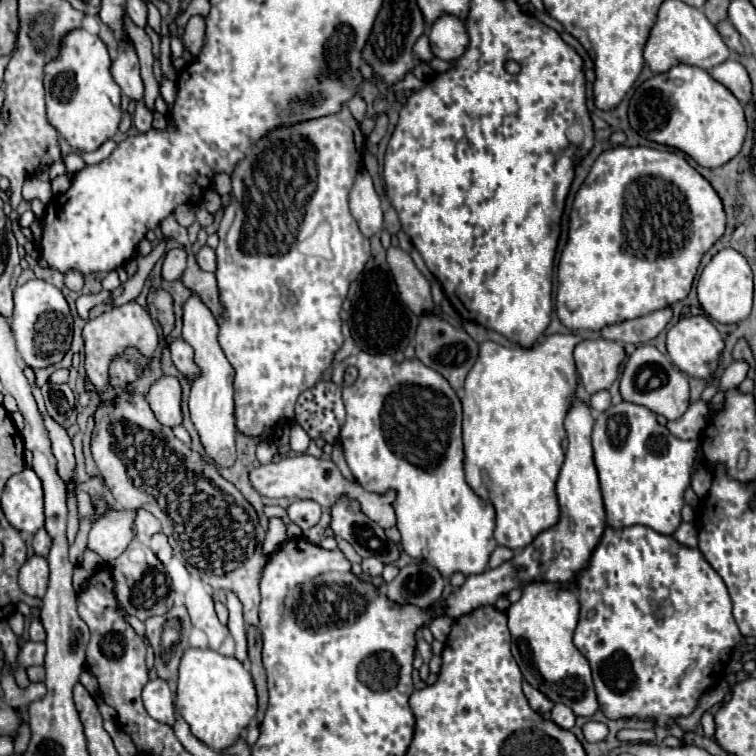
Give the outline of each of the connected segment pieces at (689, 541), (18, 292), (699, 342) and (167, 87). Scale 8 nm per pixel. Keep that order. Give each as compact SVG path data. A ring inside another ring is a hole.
M682 524L676 532L674 532L676 540L680 540L680 544L688 546L688 548L696 548L698 546L698 532L692 524Z
M38 278L28 280L24 286L18 286L14 290L12 332L18 352L28 366L46 368L58 364L72 342L72 314L62 292L56 286Z
M688 316L688 318L680 318L668 330L666 348L668 348L670 360L672 360L672 364L676 368L686 372L688 376L710 380L716 366L718 366L718 358L720 358L720 352L724 348L724 340L722 340L722 334L716 330L716 326L708 318L704 318L704 316Z
M164 78L162 84L160 84L160 94L172 106L176 102L176 82L170 82L170 80Z

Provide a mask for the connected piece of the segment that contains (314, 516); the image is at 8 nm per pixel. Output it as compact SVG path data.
M294 500L288 506L290 522L294 522L304 532L320 522L320 514L322 514L322 508L314 500Z

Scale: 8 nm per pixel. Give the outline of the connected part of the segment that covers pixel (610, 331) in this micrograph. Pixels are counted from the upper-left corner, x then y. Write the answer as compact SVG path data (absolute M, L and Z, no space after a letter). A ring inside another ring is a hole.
M664 308L664 310L652 312L642 318L604 326L598 334L606 340L616 340L616 342L624 342L624 344L646 344L666 328L666 324L672 320L672 316L674 316L672 310Z

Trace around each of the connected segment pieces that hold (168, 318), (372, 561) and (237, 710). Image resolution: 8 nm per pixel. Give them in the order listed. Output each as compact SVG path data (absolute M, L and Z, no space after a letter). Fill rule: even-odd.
M150 288L148 292L148 312L164 330L164 334L170 334L174 330L174 306L172 296L164 288Z
M364 558L364 560L362 560L362 570L364 570L364 574L378 576L378 574L382 574L382 568L384 568L384 564L382 564L380 560L376 560L376 558Z
M188 648L180 662L176 708L192 728L192 734L212 750L232 746L238 734L256 716L256 688L246 666L210 648Z

